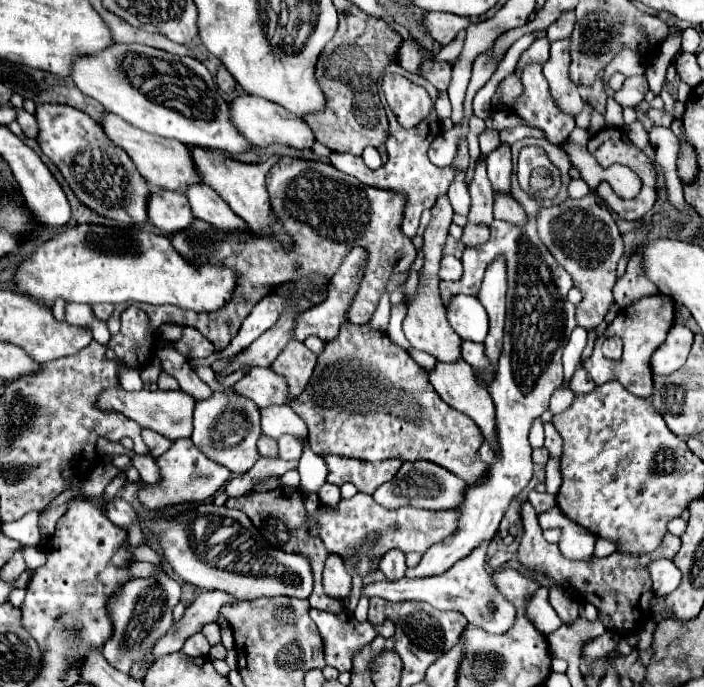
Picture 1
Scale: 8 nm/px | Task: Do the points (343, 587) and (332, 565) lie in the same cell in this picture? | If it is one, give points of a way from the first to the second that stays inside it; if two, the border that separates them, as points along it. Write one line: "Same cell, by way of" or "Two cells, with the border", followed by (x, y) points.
Same cell, by way of (338, 573)

